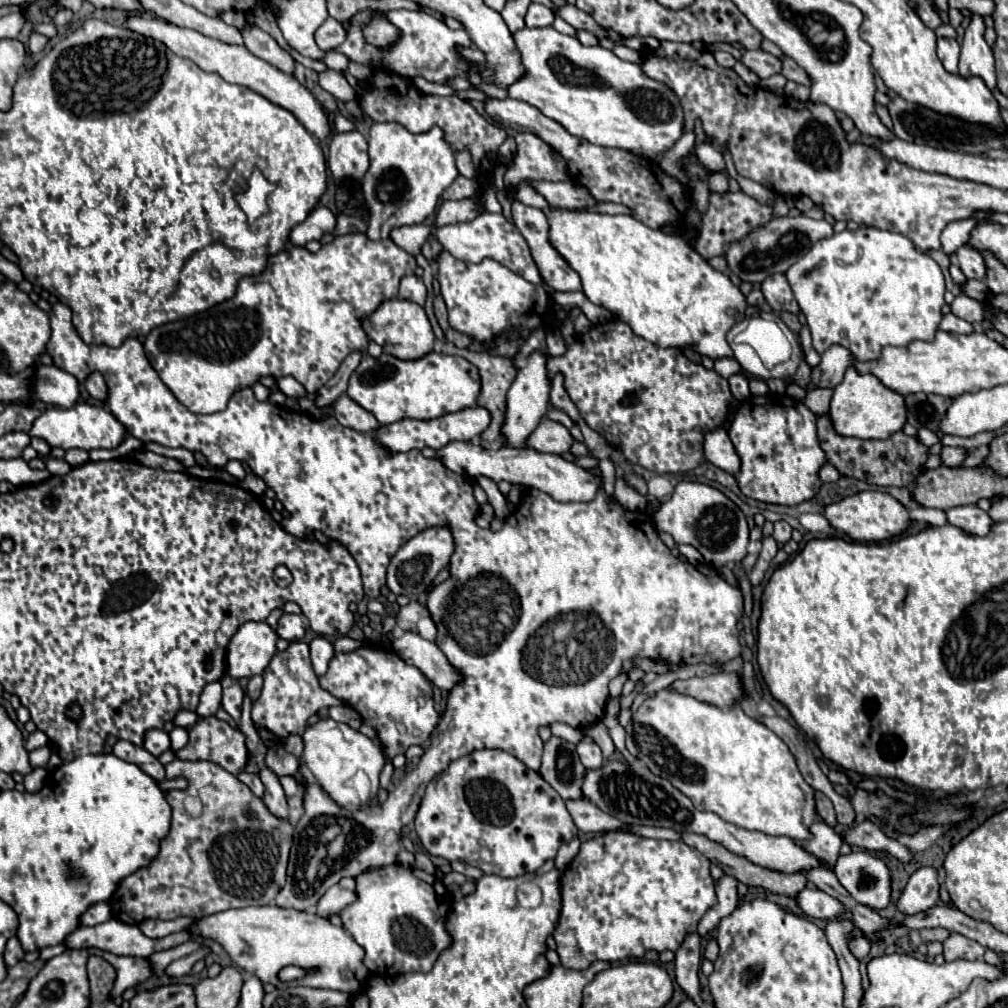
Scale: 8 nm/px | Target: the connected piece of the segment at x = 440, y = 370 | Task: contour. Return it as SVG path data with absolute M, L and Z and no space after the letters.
M431 351L421 359L403 361L383 353L377 359L371 355L361 359L349 379L347 395L375 415L381 425L389 425L401 419L437 419L451 411L461 411L463 407L475 407L479 387L481 379L477 367L463 357Z

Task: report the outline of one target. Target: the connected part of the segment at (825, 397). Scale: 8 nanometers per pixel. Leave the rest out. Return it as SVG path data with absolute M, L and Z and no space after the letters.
M813 389L813 391L809 391L807 397L805 397L805 405L807 405L807 409L809 409L813 415L817 415L817 417L827 415L827 413L829 413L831 395L833 395L831 389Z

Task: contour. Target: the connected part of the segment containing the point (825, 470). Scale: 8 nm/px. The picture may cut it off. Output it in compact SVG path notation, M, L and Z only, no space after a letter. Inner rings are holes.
M823 465L821 467L821 471L819 471L819 477L821 477L821 481L823 483L831 483L831 481L839 481L839 477L841 477L841 473L833 467L833 465Z

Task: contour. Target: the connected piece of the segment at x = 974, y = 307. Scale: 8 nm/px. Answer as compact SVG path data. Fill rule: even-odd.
M961 293L951 303L951 313L965 319L965 321L969 321L969 323L973 323L973 325L979 325L983 321L983 317L985 317L983 303L975 301L975 299L967 297L967 295L961 295Z

